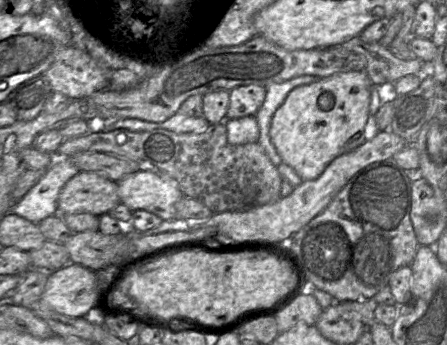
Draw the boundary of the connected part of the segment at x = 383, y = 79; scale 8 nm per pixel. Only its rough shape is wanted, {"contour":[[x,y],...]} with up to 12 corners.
{"contour":[[356,36],[340,45],[365,57],[366,72],[381,104],[393,100],[393,84],[417,75],[424,61],[398,59],[379,42]]}

